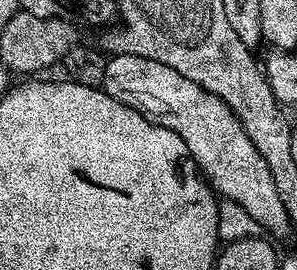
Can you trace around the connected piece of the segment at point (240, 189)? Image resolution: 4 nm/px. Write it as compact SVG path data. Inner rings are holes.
M111 55L109 59L105 61L102 91L140 113L147 111L146 104L154 104L158 111L157 124L181 138L190 159L219 197L247 206L275 203L276 182L270 184L272 174L266 176L268 168L262 168L264 158L260 158L256 146L252 146L252 138L244 134L244 126L240 126L236 116L216 94L205 92L196 82L184 78L184 74L176 74L172 66L152 62L152 58Z

